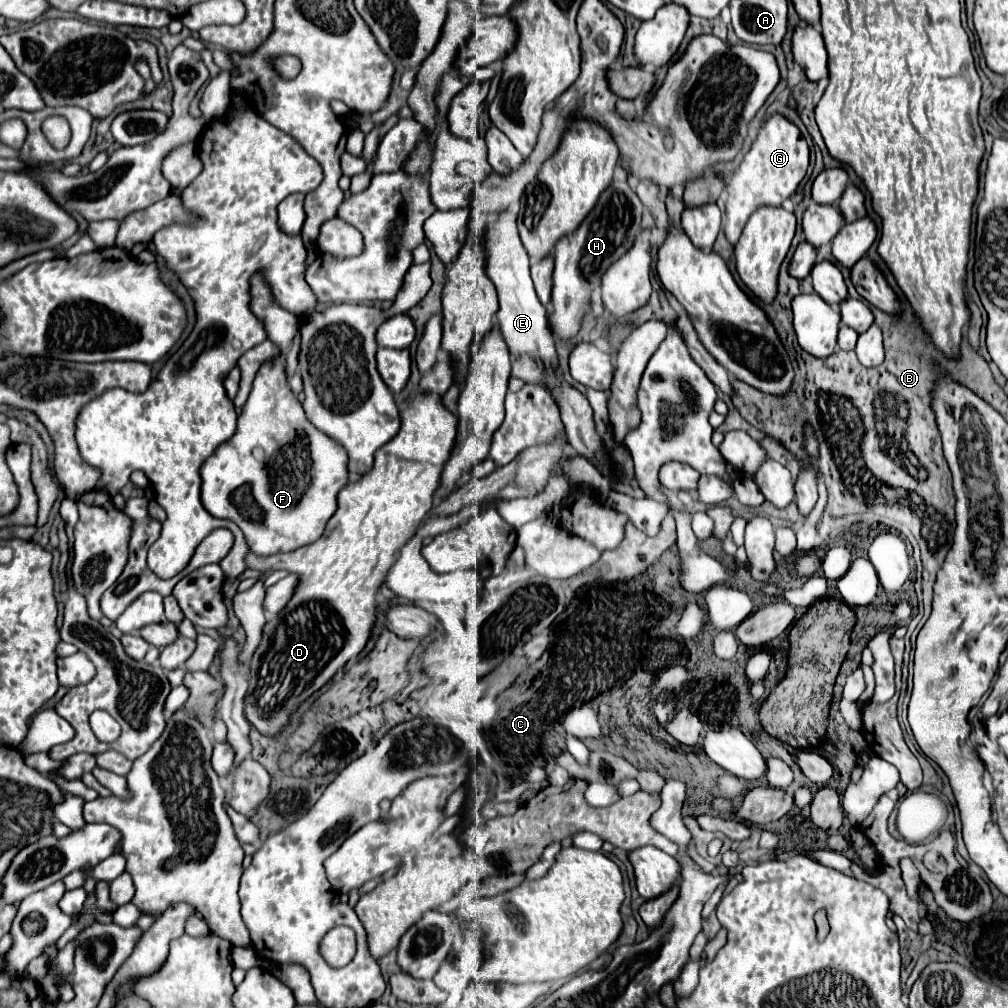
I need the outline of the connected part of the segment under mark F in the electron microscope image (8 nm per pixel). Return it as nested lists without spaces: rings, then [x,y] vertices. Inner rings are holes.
[[[260,271],[250,279],[250,311],[258,317],[258,321],[262,321],[268,339],[276,343],[280,353],[268,359],[258,371],[250,397],[242,409],[242,415],[238,417],[238,429],[234,437],[228,443],[220,445],[220,449],[202,465],[202,503],[210,515],[234,521],[244,531],[252,553],[268,557],[284,551],[294,551],[320,539],[328,519],[336,511],[336,497],[348,483],[348,457],[334,439],[308,423],[302,403],[296,399],[294,391],[288,385],[286,349],[300,329],[300,319],[276,303],[268,281],[264,275],[260,275]],[[296,439],[302,439],[302,447],[292,447]]]

